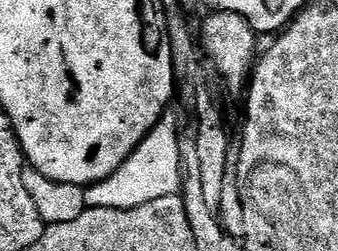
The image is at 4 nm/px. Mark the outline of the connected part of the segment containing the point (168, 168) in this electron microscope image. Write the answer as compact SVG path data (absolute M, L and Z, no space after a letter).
M173 114L162 116L160 122L143 138L143 142L103 182L90 184L85 188L85 203L90 208L114 208L127 210L138 208L155 198L167 198L181 191L181 141L183 132L177 129L177 120Z

